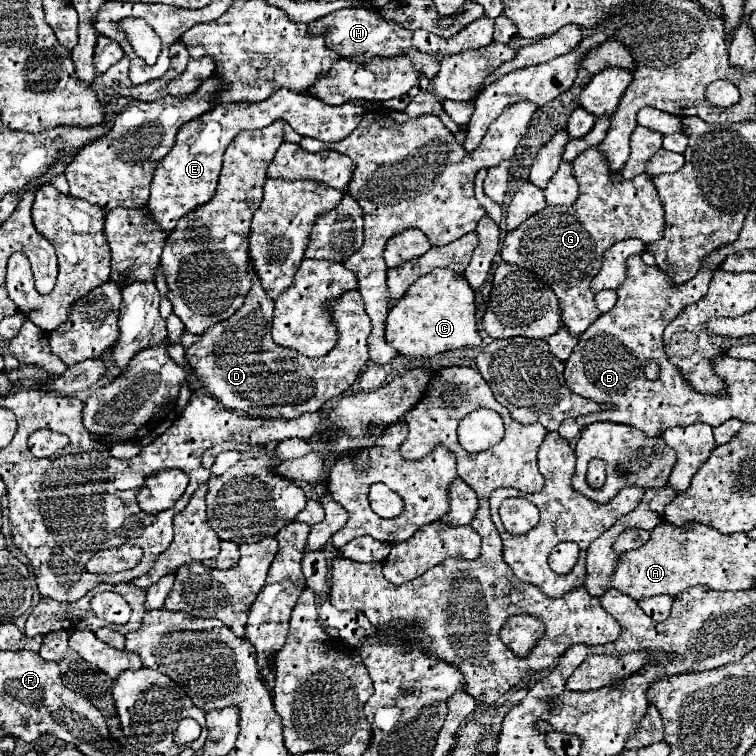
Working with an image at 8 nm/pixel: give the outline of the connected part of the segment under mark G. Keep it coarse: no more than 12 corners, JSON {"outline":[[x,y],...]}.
{"outline":[[599,148],[573,160],[577,200],[509,230],[501,258],[535,272],[579,336],[611,244],[661,240],[647,174]]}

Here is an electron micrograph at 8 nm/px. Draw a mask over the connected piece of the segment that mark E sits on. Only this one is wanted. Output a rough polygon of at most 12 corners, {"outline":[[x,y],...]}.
{"outline":[[281,88],[217,104],[181,126],[151,182],[165,232],[213,198],[223,152],[241,130],[285,120],[337,142],[369,112]]}

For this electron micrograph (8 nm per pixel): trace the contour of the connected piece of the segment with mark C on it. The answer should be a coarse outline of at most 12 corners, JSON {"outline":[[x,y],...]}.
{"outline":[[447,268],[409,286],[385,338],[403,356],[479,346],[475,292]]}

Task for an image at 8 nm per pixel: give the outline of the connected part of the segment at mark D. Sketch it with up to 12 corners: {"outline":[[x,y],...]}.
{"outline":[[249,262],[245,304],[185,358],[249,416],[297,418],[367,364],[359,292],[333,300],[321,358],[277,345],[275,304]]}

